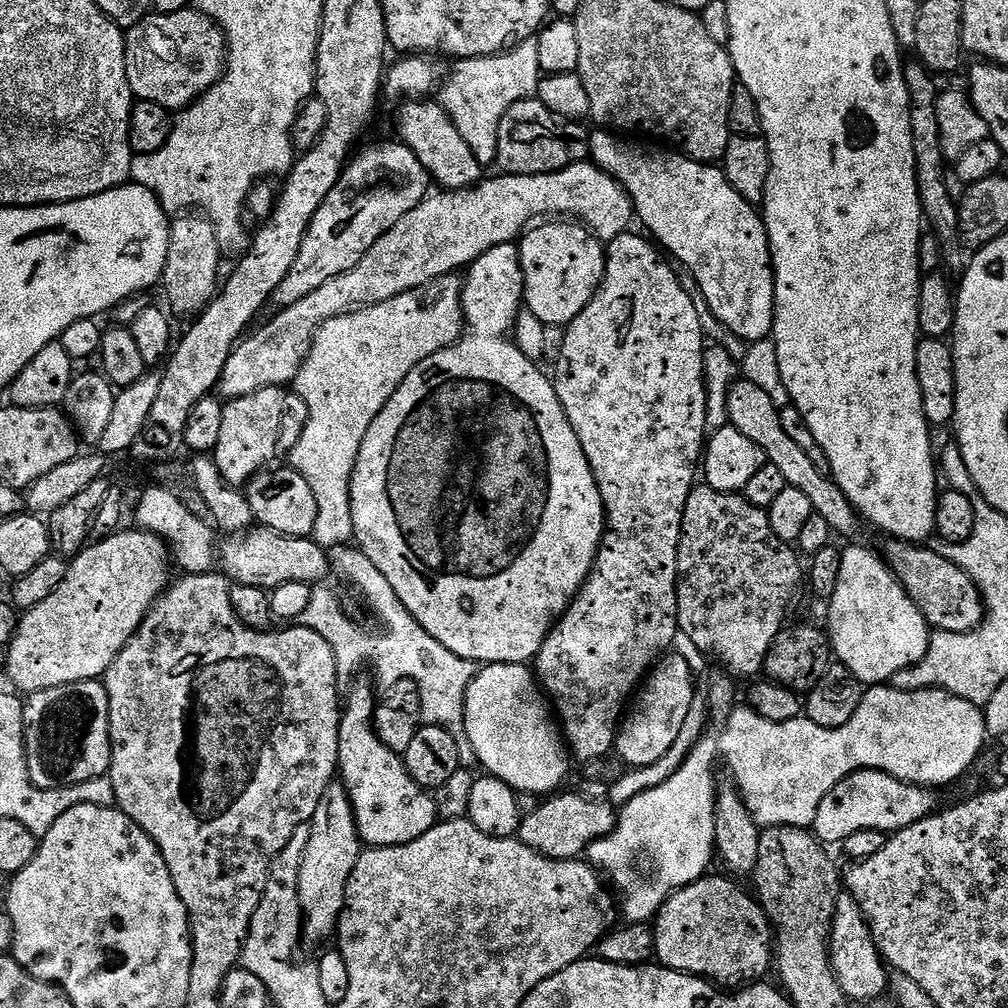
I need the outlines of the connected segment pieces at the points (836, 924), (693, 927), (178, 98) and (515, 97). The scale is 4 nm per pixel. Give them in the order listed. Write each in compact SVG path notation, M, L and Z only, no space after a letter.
M847 890L841 891L836 903L836 917L832 920L830 955L838 986L842 986L849 1001L876 1000L883 992L889 991L890 972L886 967L886 961L876 949L872 931L858 902L854 902L854 898Z
M705 875L703 880L679 888L656 912L652 930L656 943L655 959L665 968L689 972L717 985L744 986L759 981L767 977L764 975L770 972L770 961L774 956L774 929L768 922L768 915L760 907L759 899L748 897L734 881L712 875Z
M189 6L178 10L177 12L162 12L159 14L149 14L145 20L138 22L133 28L127 29L124 37L124 45L126 46L126 78L128 85L136 100L145 100L146 102L158 102L158 106L169 110L183 110L194 103L199 96L203 96L206 90L210 90L219 82L220 77L224 75L226 61L228 59L228 43L224 40L224 31L220 29L220 25L215 24L209 16L203 16L195 7Z
M535 38L523 40L522 43L494 56L475 56L469 60L459 61L457 68L439 85L438 102L450 114L458 134L466 138L466 146L478 158L482 166L496 163L498 150L498 126L510 110L520 100L535 97L536 87L540 85L542 73L538 62L538 42Z

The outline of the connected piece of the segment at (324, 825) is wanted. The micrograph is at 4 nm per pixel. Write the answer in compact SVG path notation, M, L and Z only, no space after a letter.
M339 782L326 785L318 810L307 825L306 852L298 870L298 902L302 917L302 940L306 945L320 944L337 935L344 909L346 886L362 851L362 841L354 818L348 791Z

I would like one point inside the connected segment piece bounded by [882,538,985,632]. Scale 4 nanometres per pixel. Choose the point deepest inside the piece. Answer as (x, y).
(949, 600)

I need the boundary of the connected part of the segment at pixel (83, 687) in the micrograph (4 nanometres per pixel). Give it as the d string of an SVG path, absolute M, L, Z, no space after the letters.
M83 680L31 693L24 705L24 758L28 777L39 788L108 776L112 767L110 702L103 683Z

